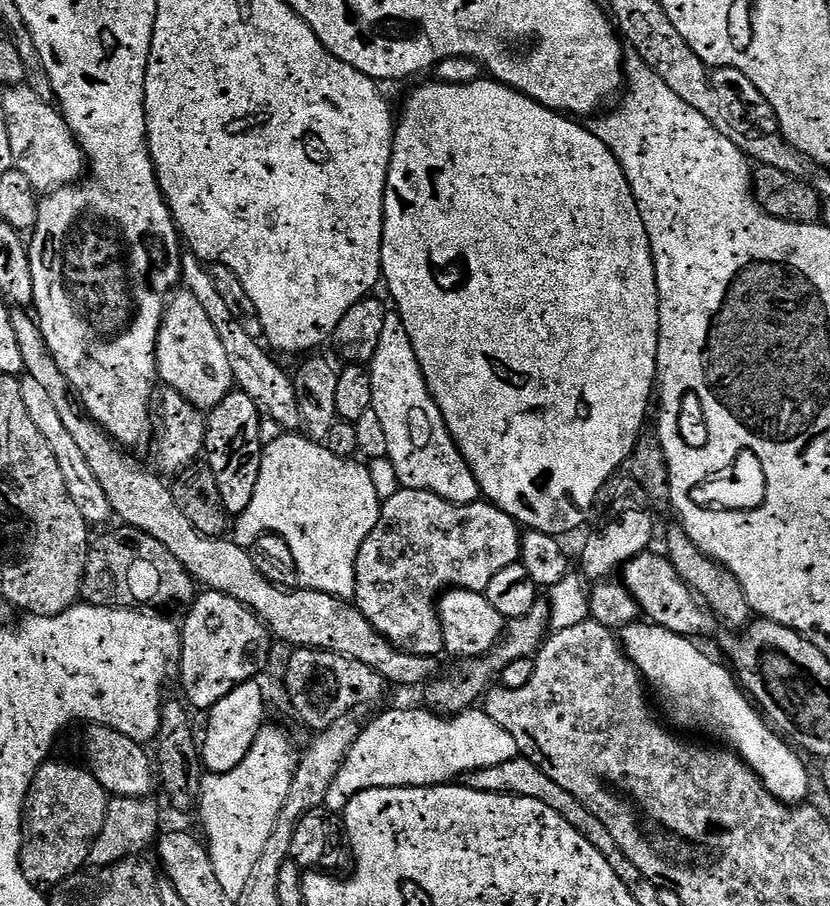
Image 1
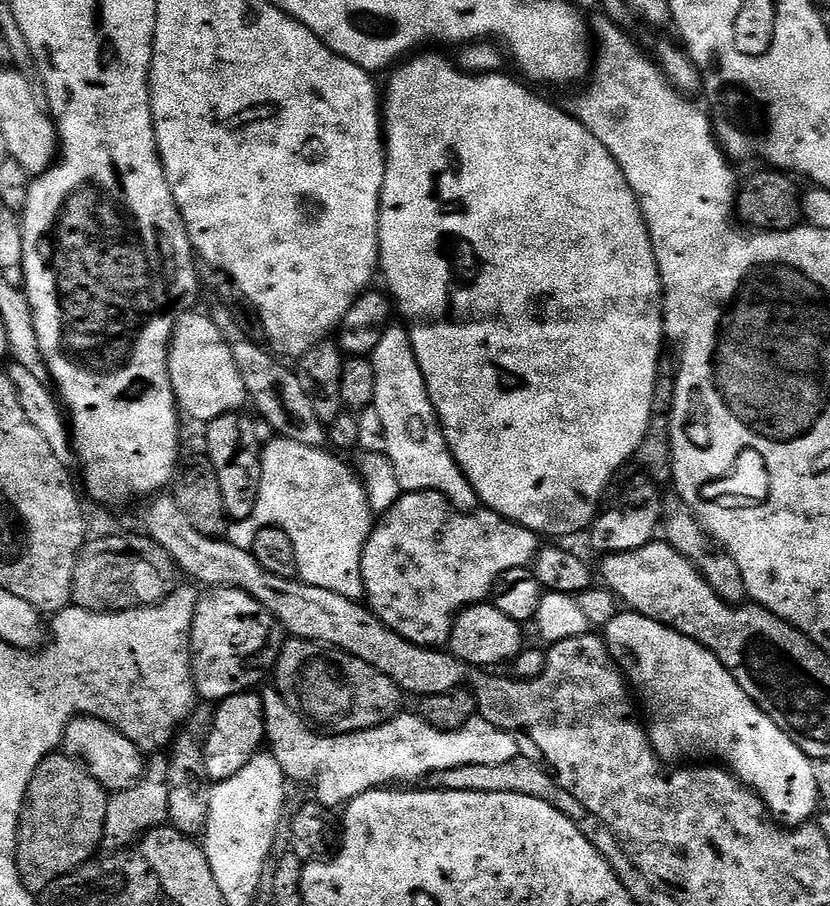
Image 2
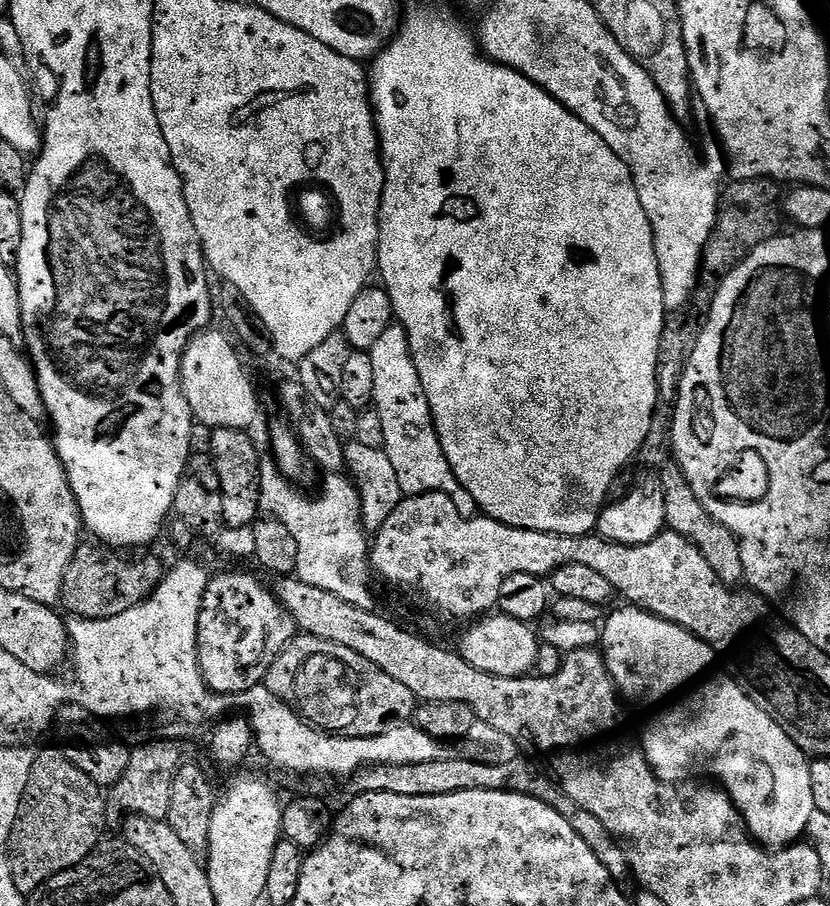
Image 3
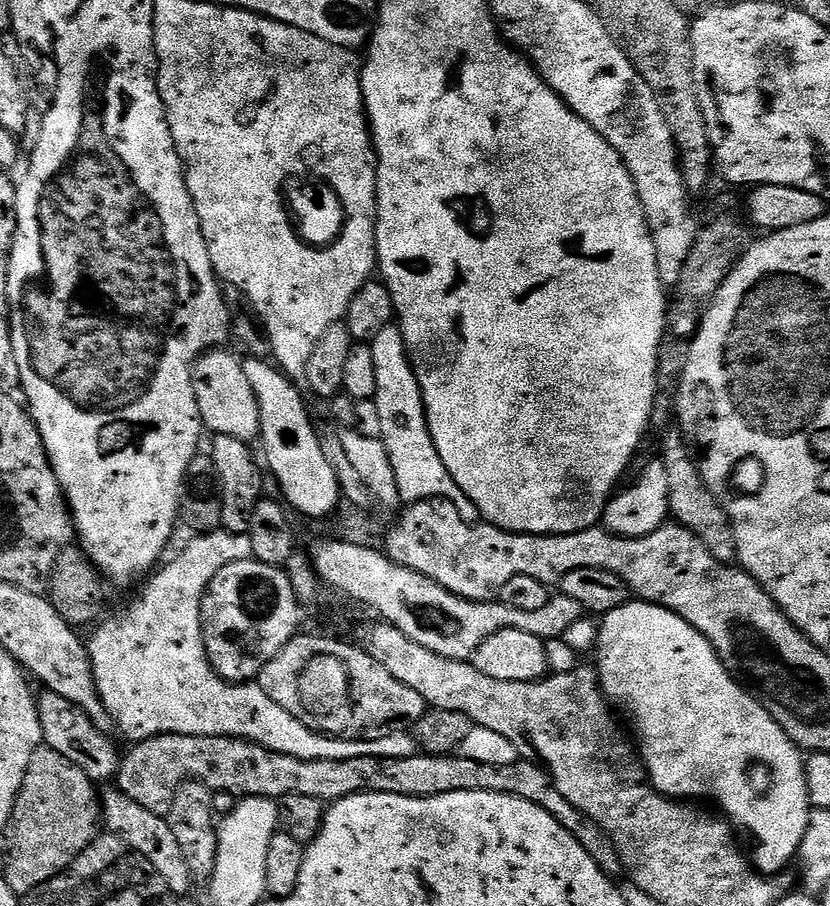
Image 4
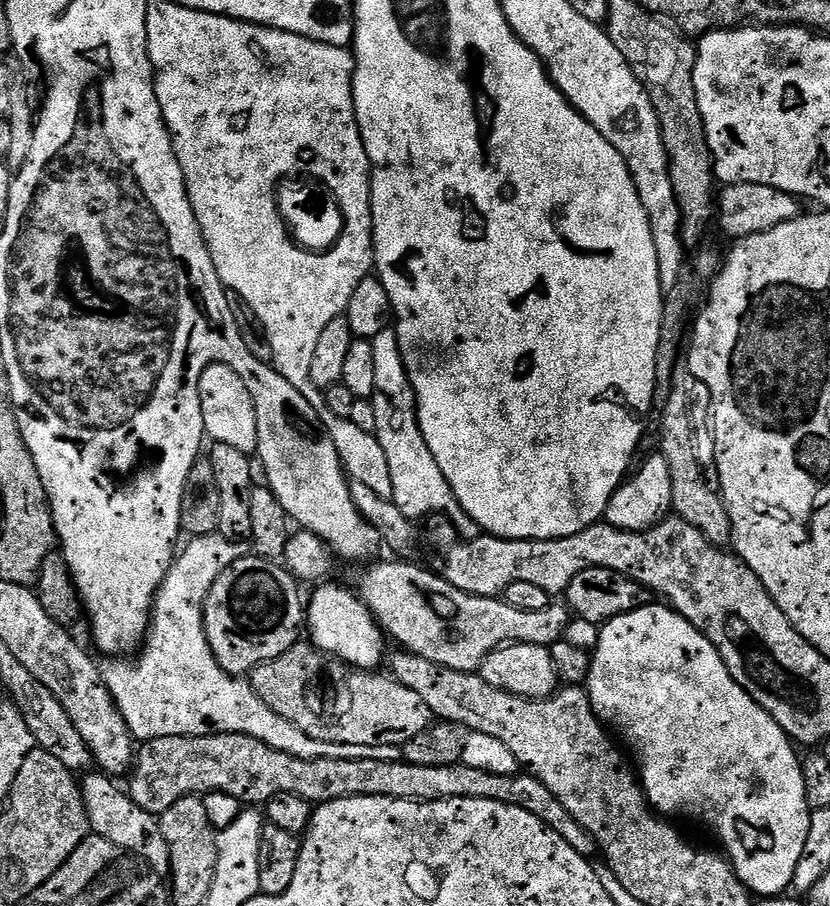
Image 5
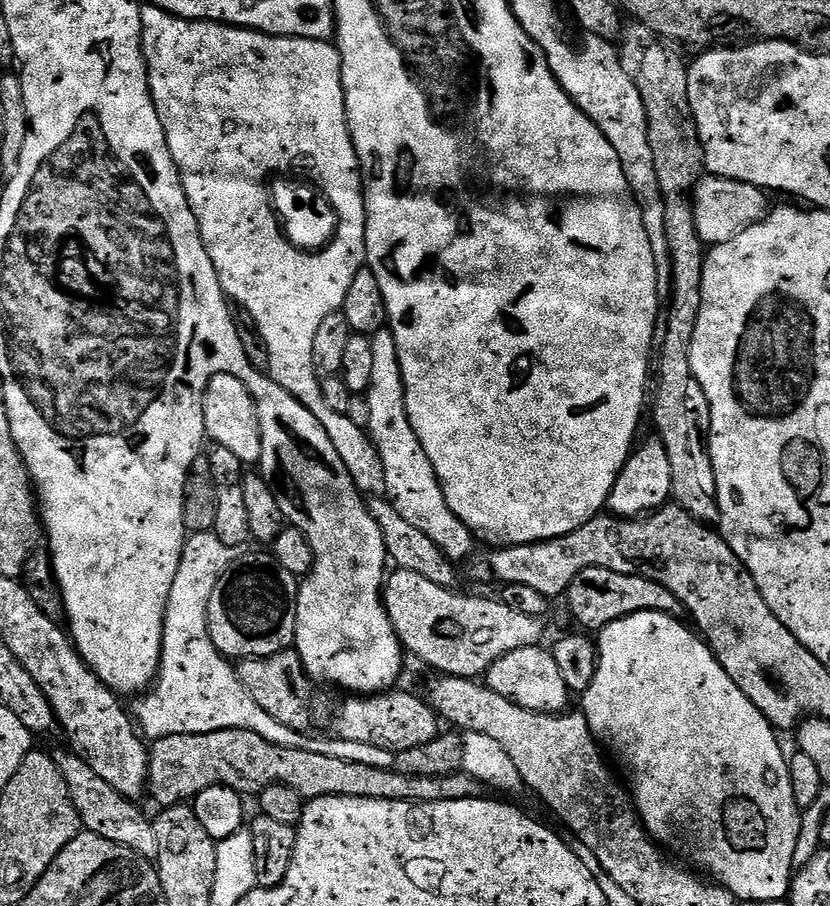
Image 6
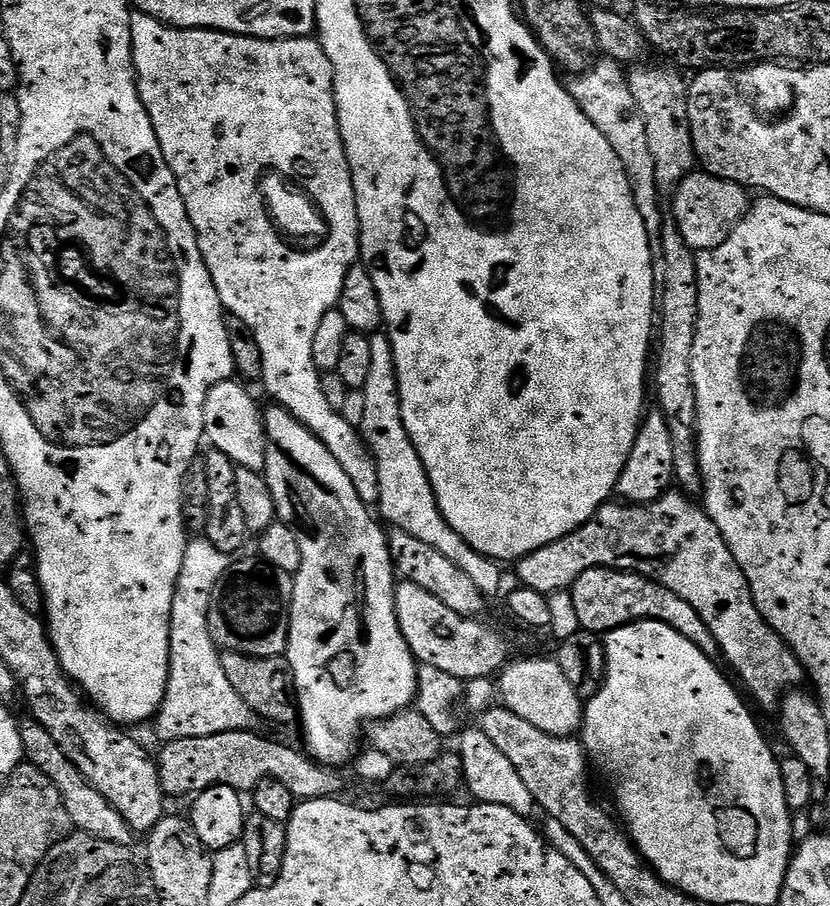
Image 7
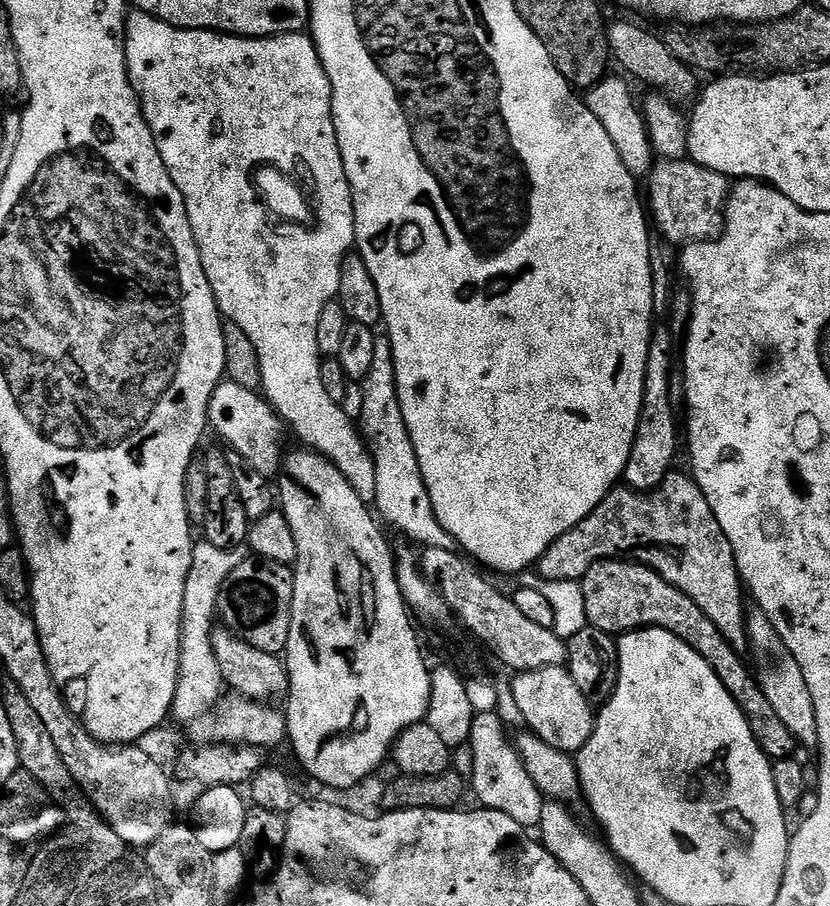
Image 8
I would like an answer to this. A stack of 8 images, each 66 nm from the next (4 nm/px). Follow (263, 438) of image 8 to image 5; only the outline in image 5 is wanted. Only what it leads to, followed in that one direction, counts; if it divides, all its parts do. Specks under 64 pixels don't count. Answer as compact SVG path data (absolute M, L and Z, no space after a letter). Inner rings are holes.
M212 364L204 371L202 378L198 382L198 394L202 398L202 422L204 423L207 439L218 444L234 446L234 450L242 450L249 454L255 453L255 448L257 451L262 440L262 428L258 423L256 407L250 398L247 380L238 378L238 374L234 374L234 370L230 370L230 366Z

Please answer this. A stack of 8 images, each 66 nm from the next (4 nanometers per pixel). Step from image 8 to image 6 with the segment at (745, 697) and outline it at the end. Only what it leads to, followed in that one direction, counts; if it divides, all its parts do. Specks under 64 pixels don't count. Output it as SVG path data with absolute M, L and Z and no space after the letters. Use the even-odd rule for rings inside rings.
M591 568L582 570L578 578L568 587L566 601L572 616L581 624L581 629L599 630L605 628L610 622L620 620L623 616L638 614L639 612L667 612L676 614L681 611L680 600L666 590L658 582L645 576L635 576L625 572L615 572L609 568Z

